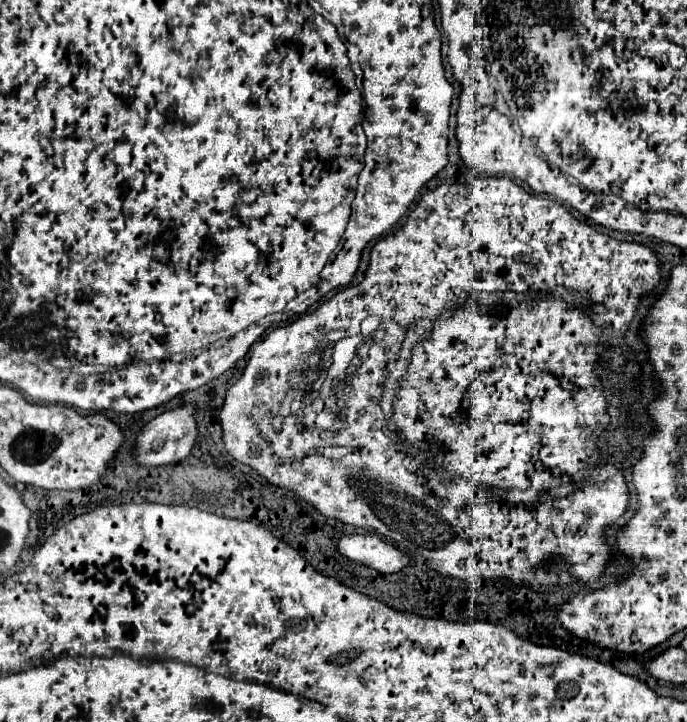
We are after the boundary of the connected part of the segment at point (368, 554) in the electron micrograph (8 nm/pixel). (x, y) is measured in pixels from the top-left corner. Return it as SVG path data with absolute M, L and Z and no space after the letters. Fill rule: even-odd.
M375 534L343 536L337 542L337 550L345 558L349 558L353 562L359 562L367 568L373 568L381 574L399 572L409 562L409 558L401 550L397 550L395 546L383 542Z

